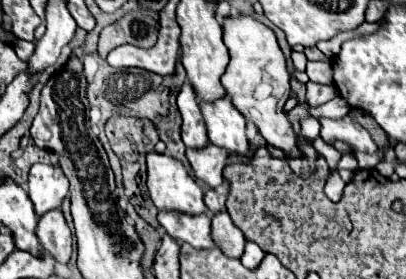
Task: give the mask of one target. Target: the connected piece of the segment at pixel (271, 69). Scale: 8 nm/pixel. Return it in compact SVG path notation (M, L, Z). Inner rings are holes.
M227 16L223 20L223 42L231 56L229 66L221 76L221 84L225 86L227 96L245 118L255 122L261 136L271 146L283 150L289 156L299 156L293 128L287 114L283 112L283 104L291 94L291 76L287 72L285 56L277 44L275 32L251 16Z

